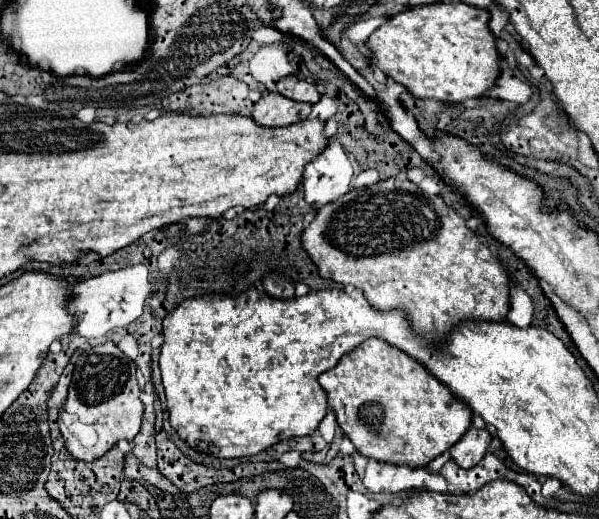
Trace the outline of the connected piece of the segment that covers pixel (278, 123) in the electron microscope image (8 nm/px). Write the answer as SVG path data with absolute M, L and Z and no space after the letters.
M263 93L255 103L251 119L263 127L283 127L307 119L311 105L291 101L279 93Z

